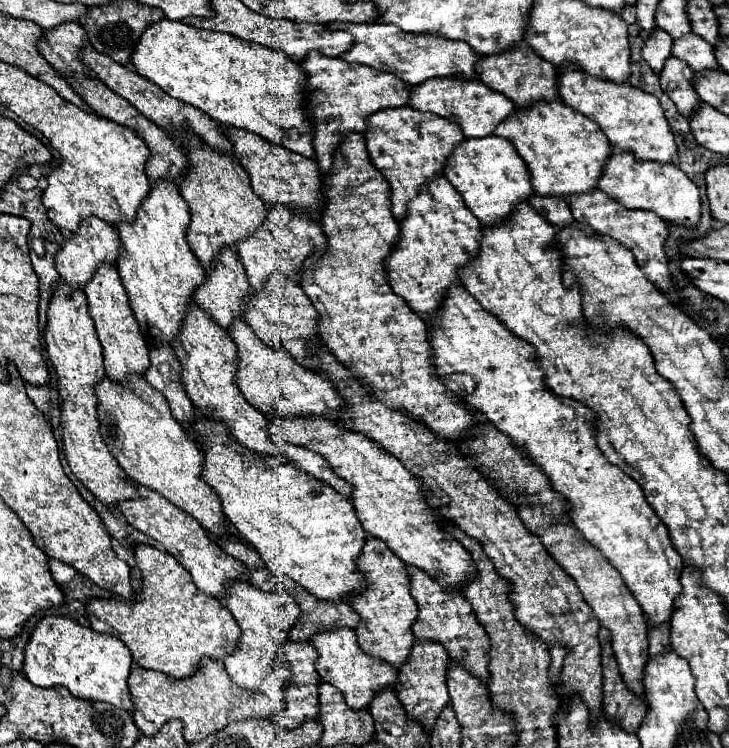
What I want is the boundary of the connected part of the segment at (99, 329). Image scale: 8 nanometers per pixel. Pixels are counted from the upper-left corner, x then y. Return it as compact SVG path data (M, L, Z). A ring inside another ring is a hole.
M108 262L100 264L94 272L94 278L84 286L84 292L86 292L88 304L90 304L90 316L96 324L96 334L104 348L106 376L114 382L120 382L130 372L144 374L146 362L150 360L148 352L146 352L146 342L140 332L140 326L132 314L132 308L128 306L128 296L120 282L116 266L108 264Z

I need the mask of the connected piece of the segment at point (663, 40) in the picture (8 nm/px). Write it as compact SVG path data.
M654 28L650 38L642 46L642 58L648 62L648 66L660 74L666 58L672 56L672 38L670 34L662 32L660 28Z

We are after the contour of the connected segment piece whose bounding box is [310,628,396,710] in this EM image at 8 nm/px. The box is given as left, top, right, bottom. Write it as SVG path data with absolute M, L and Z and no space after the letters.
M324 628L310 636L310 642L318 652L318 660L314 664L316 672L324 682L336 686L342 692L346 704L354 710L366 708L376 690L392 688L396 684L396 668L380 658L364 654L356 642L356 634L352 628Z

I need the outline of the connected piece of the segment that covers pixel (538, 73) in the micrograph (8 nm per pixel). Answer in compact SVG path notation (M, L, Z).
M520 42L518 46L500 52L482 56L478 64L474 64L474 70L478 78L492 90L504 94L518 106L530 106L536 100L554 100L558 98L558 72L554 64L542 60L526 42Z

